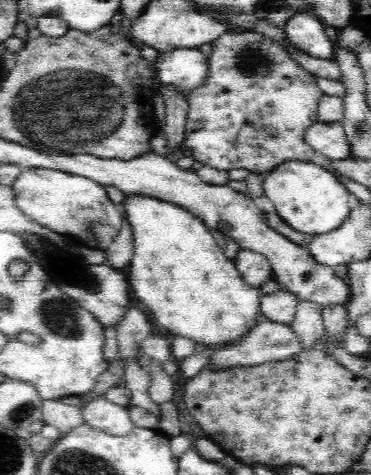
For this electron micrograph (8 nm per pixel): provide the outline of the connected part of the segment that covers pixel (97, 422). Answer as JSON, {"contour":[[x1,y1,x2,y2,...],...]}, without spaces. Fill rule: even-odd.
{"contour":[[105,396,90,400,81,410,86,424,112,436,128,435,135,427,129,410,110,403]]}

